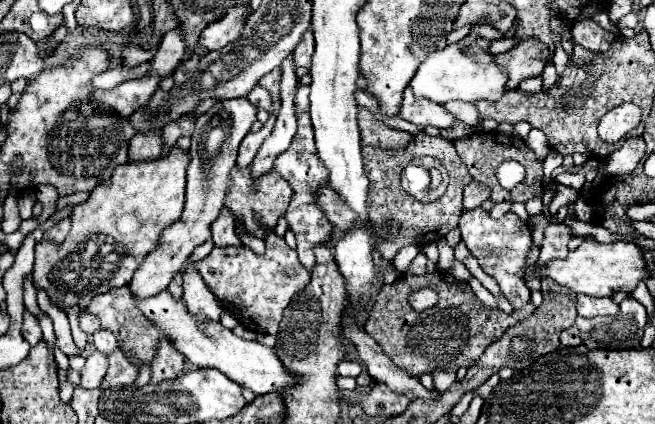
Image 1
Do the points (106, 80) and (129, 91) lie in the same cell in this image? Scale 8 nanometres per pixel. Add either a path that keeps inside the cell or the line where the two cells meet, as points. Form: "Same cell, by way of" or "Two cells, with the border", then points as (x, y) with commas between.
Two cells, with the border (95, 89), (111, 90), (117, 88), (120, 84), (123, 84), (124, 82), (142, 78), (142, 76), (147, 75)

